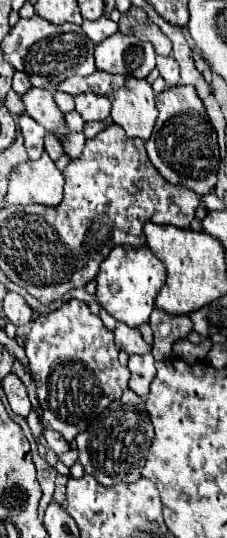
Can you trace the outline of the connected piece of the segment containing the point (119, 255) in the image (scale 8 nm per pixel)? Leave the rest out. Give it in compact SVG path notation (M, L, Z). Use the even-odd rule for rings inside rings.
M115 246L111 254L103 260L101 270L97 274L97 302L117 320L131 328L137 328L149 322L151 310L155 308L155 296L159 294L165 282L165 266L155 258L155 254L147 248L131 248L131 246Z

